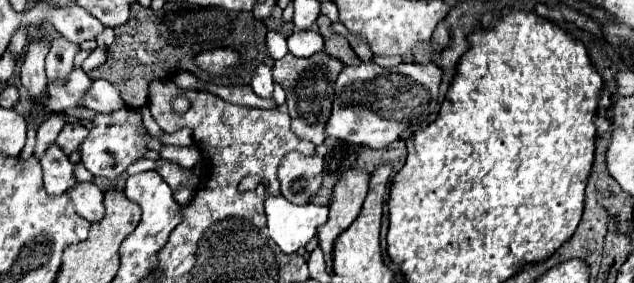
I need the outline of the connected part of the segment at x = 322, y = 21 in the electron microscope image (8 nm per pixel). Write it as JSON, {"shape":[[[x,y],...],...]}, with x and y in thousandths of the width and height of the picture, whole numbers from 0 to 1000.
{"shape":[[[502,60],[498,81],[505,95],[505,124],[511,131],[511,180],[517,194],[536,208],[543,230],[568,230],[571,223],[565,208],[565,194],[555,180],[552,152],[521,102],[521,67],[517,60]]]}

